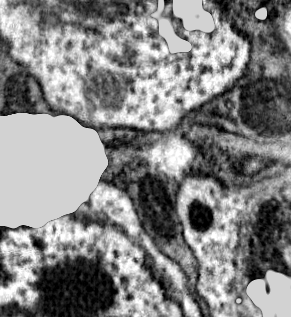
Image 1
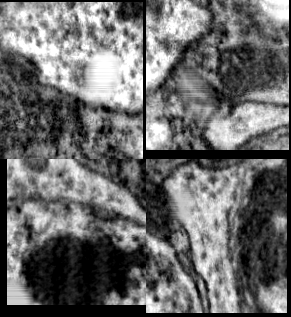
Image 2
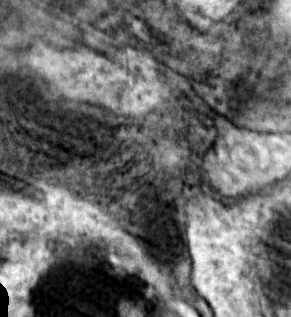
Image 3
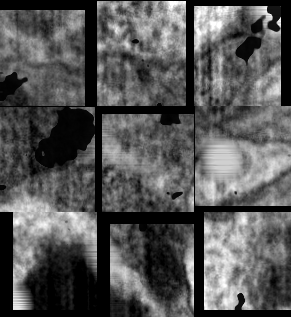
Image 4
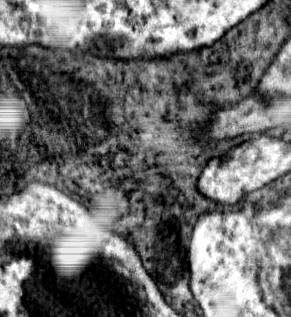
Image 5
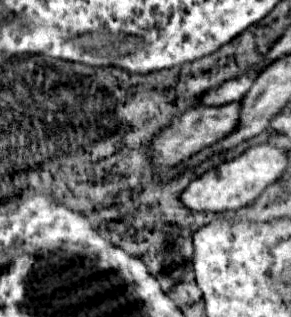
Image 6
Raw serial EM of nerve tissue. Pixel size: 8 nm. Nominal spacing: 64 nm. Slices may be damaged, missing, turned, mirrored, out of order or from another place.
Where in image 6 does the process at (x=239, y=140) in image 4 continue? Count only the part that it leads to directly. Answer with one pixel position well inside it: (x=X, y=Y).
(x=233, y=185)

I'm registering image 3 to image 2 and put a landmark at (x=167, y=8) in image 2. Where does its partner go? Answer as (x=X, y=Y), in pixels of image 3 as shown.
(x=177, y=46)

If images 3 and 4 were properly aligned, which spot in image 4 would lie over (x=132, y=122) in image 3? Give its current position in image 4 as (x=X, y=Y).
(x=116, y=140)

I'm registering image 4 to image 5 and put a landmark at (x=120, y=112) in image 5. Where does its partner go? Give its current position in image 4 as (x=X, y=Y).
(x=113, y=131)

